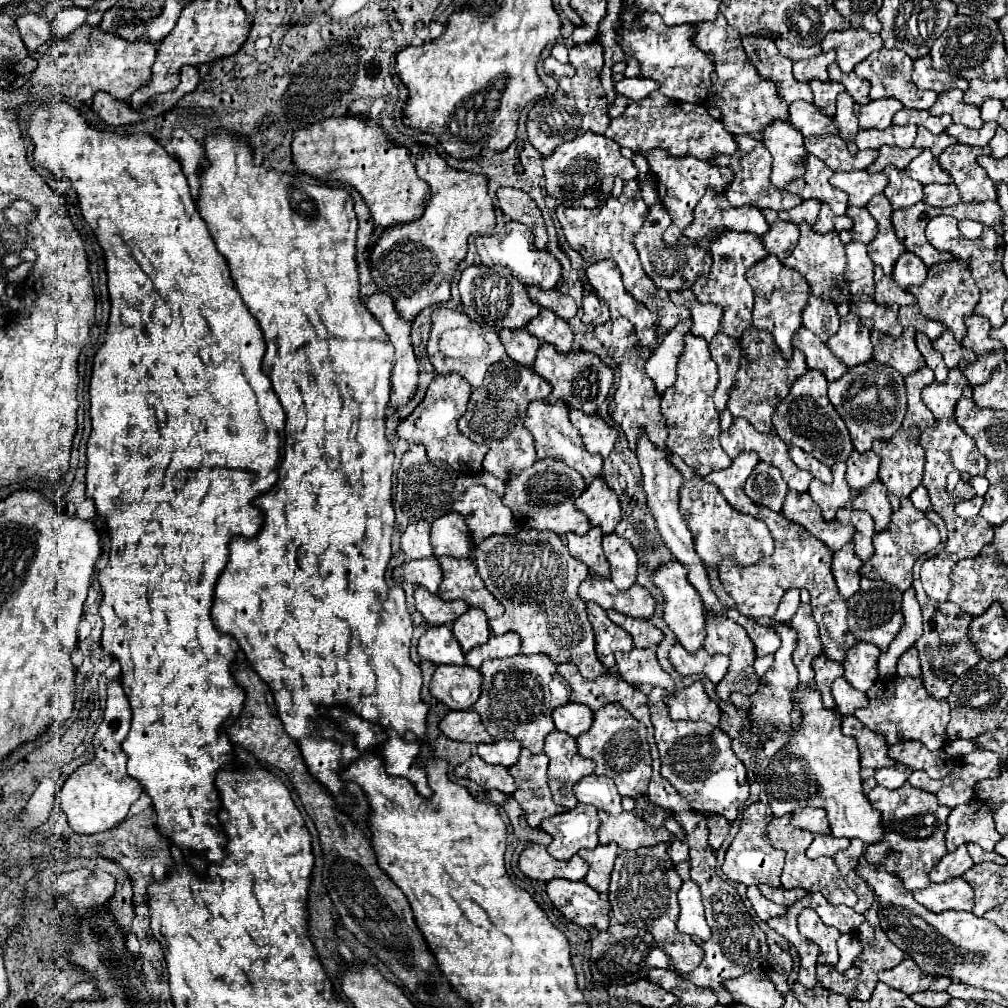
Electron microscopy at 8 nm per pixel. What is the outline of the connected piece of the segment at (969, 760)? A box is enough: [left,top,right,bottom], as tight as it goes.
[909,750,1001,808]

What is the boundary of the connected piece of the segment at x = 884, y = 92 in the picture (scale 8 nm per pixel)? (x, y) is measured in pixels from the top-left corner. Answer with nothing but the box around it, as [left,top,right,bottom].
[855,50,937,110]

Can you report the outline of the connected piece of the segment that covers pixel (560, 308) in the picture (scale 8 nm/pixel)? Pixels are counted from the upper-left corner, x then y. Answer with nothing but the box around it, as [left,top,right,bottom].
[527,286,577,320]

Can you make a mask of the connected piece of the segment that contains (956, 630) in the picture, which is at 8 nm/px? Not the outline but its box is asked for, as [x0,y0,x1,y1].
[913,555,981,700]

